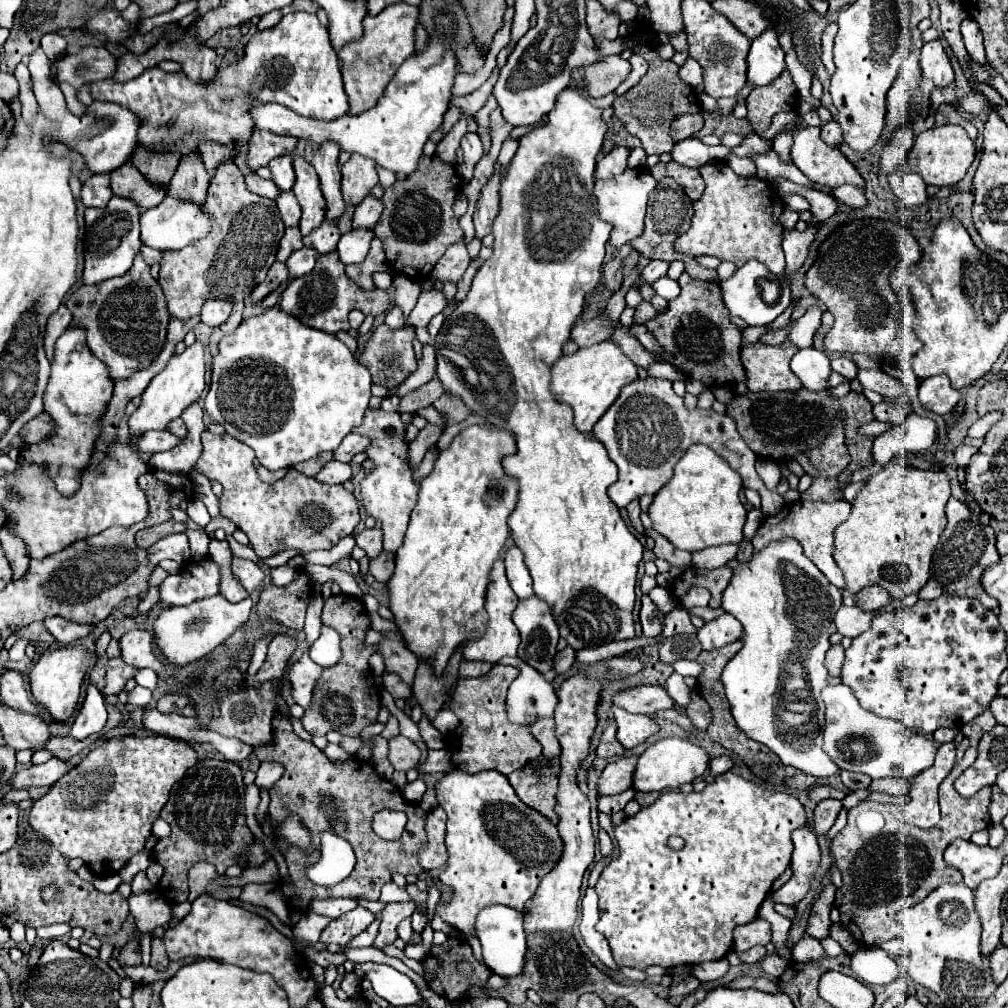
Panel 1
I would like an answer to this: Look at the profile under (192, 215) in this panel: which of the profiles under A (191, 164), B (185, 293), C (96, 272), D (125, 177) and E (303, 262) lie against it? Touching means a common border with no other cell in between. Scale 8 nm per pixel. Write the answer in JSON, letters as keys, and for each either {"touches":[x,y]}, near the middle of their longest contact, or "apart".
{"A":{"touches":[185,198]},"B":{"touches":[200,238]},"C":{"touches":[139,228]},"D":{"touches":[156,205]},"E":"apart"}

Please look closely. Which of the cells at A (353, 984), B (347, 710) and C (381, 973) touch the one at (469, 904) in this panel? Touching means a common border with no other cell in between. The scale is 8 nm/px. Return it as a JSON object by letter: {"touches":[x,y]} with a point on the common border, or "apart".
{"A":"apart","B":"apart","C":"apart"}

